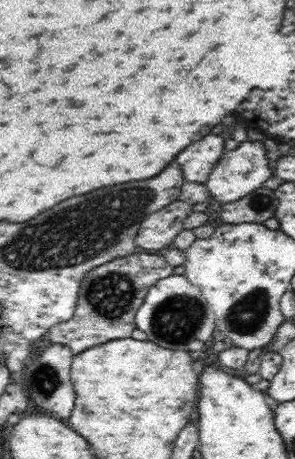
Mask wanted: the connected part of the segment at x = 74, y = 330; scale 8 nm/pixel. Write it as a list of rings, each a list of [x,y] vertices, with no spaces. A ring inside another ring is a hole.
[[[156,253],[134,254],[96,267],[96,271],[90,271],[82,280],[76,313],[68,321],[51,327],[48,337],[52,339],[52,344],[68,346],[74,355],[113,339],[130,338],[132,331],[137,328],[135,313],[142,305],[149,287],[160,278],[172,274],[174,268]]]

